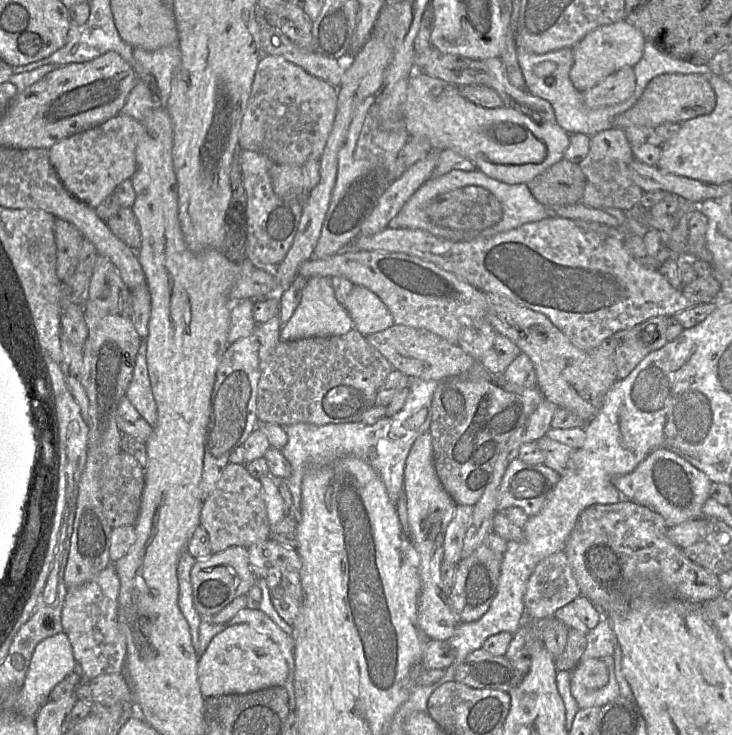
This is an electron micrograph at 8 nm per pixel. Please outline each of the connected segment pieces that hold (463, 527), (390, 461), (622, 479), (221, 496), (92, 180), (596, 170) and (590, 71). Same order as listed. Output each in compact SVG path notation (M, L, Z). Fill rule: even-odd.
M457 505L454 516L447 526L443 543L443 561L457 564L461 558L461 551L465 534L470 525L473 506Z
M410 378L410 393L403 407L393 416L373 424L362 422L331 423L315 425L296 423L281 426L288 436L288 442L281 450L292 466L292 474L284 481L291 493L295 516L299 515L302 497L302 479L308 469L318 468L344 456L356 456L368 462L378 473L392 503L396 505L402 497L404 467L415 440L429 431L432 420L432 399L441 381Z
M665 448L653 450L631 473L613 478L613 483L627 500L660 514L668 528L701 518L712 484L702 471Z
M228 463L224 467L214 491L203 502L200 525L209 535L213 554L232 546L248 548L270 538L262 485L250 475L244 464Z
M119 113L104 123L75 133L48 149L50 162L65 189L78 201L96 208L122 181L136 170L135 150L143 123Z
M613 127L590 138L589 152L578 164L586 179L580 202L595 209L616 208L623 211L639 205L645 192L631 178L629 165L635 158L625 131Z
M626 19L593 29L572 47L574 60L569 72L572 84L582 93L621 68L634 67L642 57L645 43L643 34Z

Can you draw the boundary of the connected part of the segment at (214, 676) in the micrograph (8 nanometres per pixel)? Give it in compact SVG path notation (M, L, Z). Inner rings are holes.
M245 623L218 633L198 661L198 680L204 698L282 687L287 677L288 665L278 645Z

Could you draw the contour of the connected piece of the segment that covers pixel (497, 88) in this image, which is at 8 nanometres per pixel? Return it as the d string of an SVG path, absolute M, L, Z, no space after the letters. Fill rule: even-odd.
M499 57L487 58L484 62L491 73L488 88L499 95L504 105L527 115L536 122L556 122L554 110L548 101L510 83Z

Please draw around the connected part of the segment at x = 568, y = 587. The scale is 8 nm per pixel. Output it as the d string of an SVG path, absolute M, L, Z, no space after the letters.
M556 552L541 560L529 578L523 596L525 613L532 620L548 618L579 595L566 554Z

